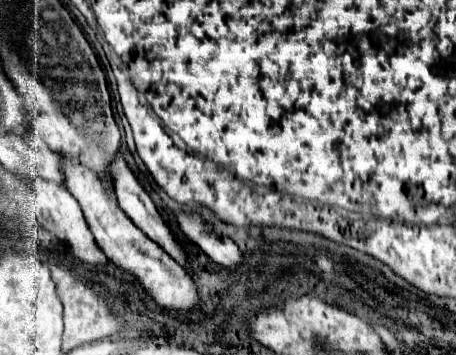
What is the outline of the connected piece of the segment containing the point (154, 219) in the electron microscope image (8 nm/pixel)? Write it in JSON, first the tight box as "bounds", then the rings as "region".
{"bounds":[110,155,188,267],"region":[[[118,155],[116,157],[116,161],[110,165],[110,169],[112,169],[112,175],[114,175],[114,187],[116,187],[116,199],[118,199],[118,203],[120,203],[120,207],[124,209],[124,213],[134,221],[134,225],[138,225],[138,229],[142,229],[142,233],[148,237],[148,239],[152,239],[154,243],[158,243],[178,265],[182,265],[182,267],[186,267],[188,265],[188,255],[186,255],[186,251],[184,251],[184,247],[182,247],[182,243],[172,235],[172,231],[168,229],[168,225],[162,221],[162,217],[160,217],[160,213],[158,213],[158,209],[156,209],[156,205],[152,203],[152,199],[150,199],[150,195],[142,189],[142,185],[136,181],[136,177],[134,177],[134,173],[128,169],[128,165],[126,165],[126,161],[122,159],[122,155]]]}

